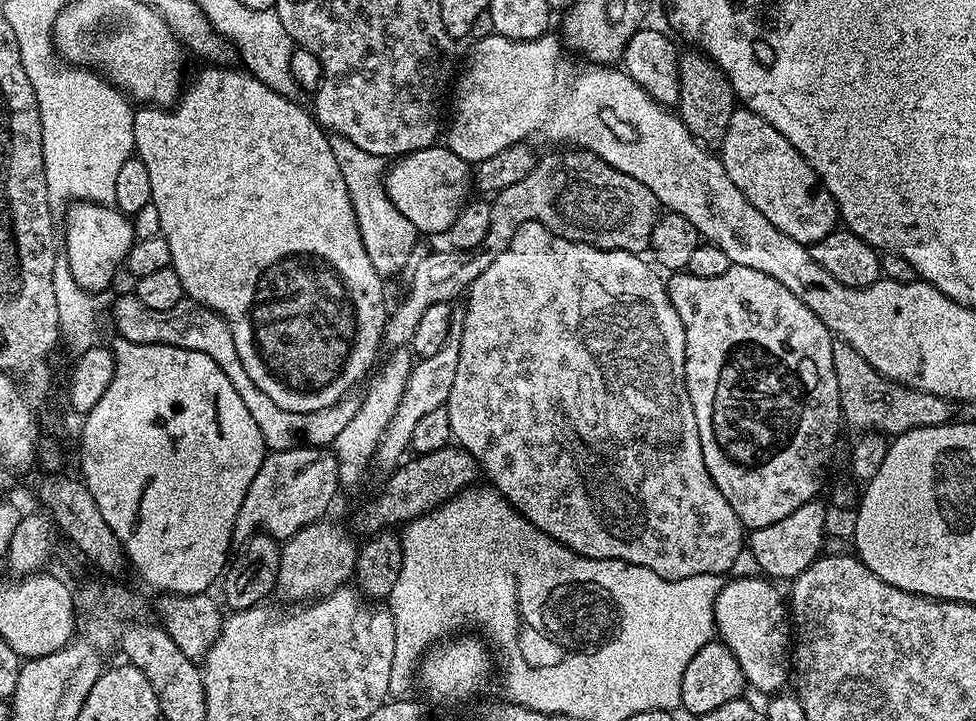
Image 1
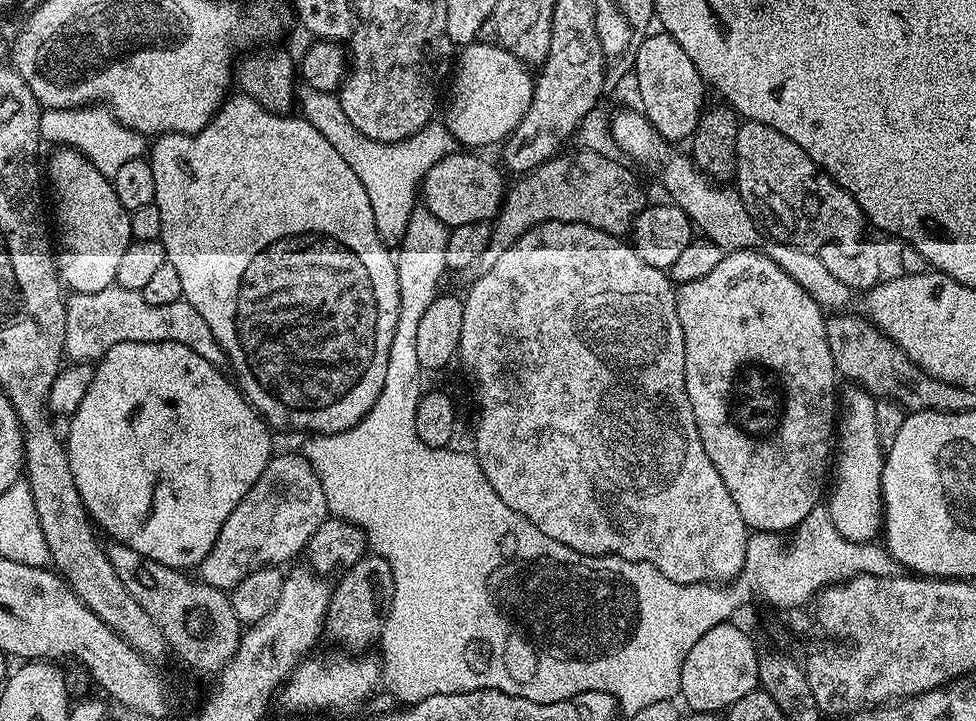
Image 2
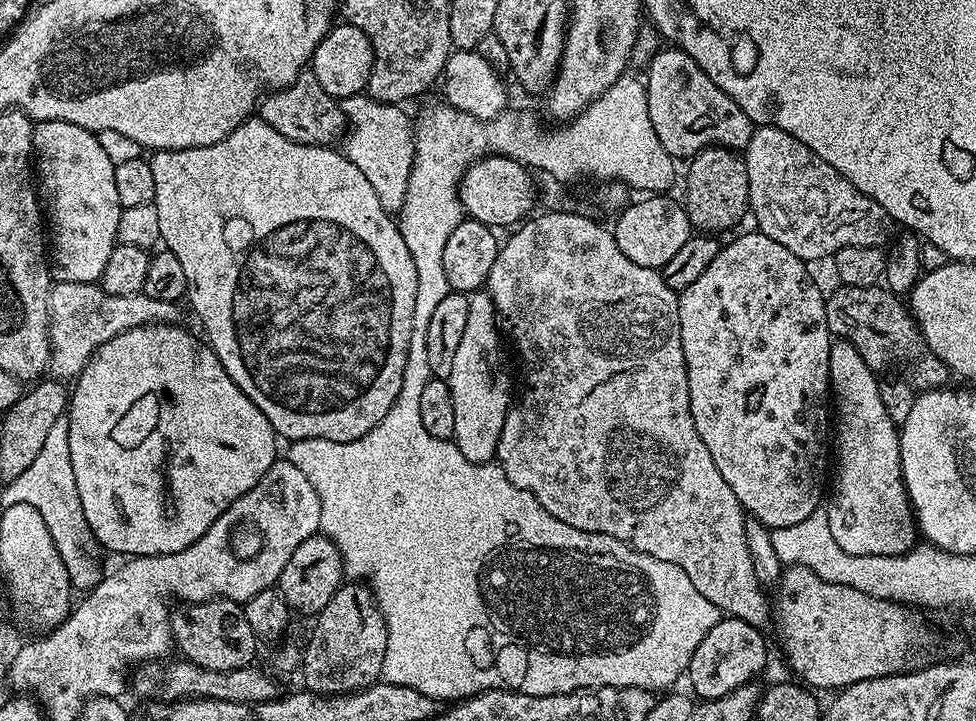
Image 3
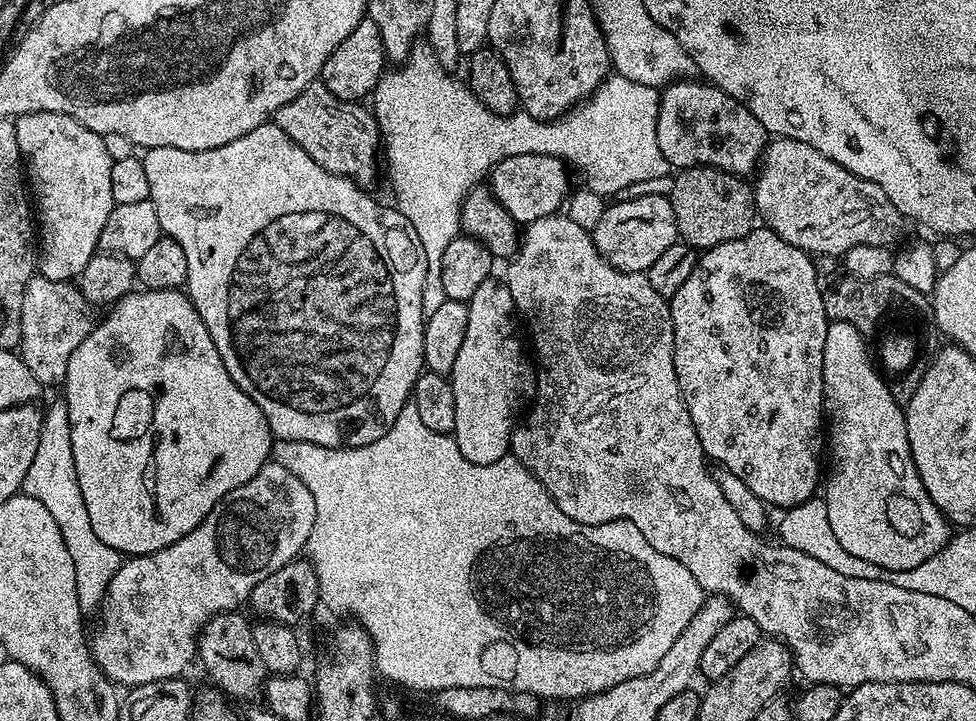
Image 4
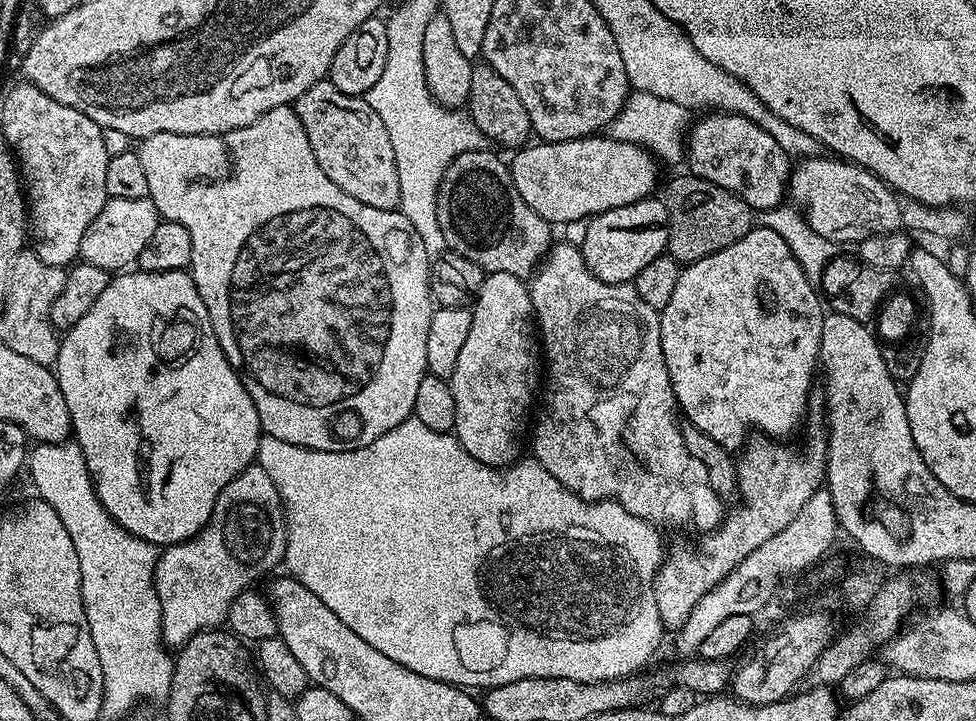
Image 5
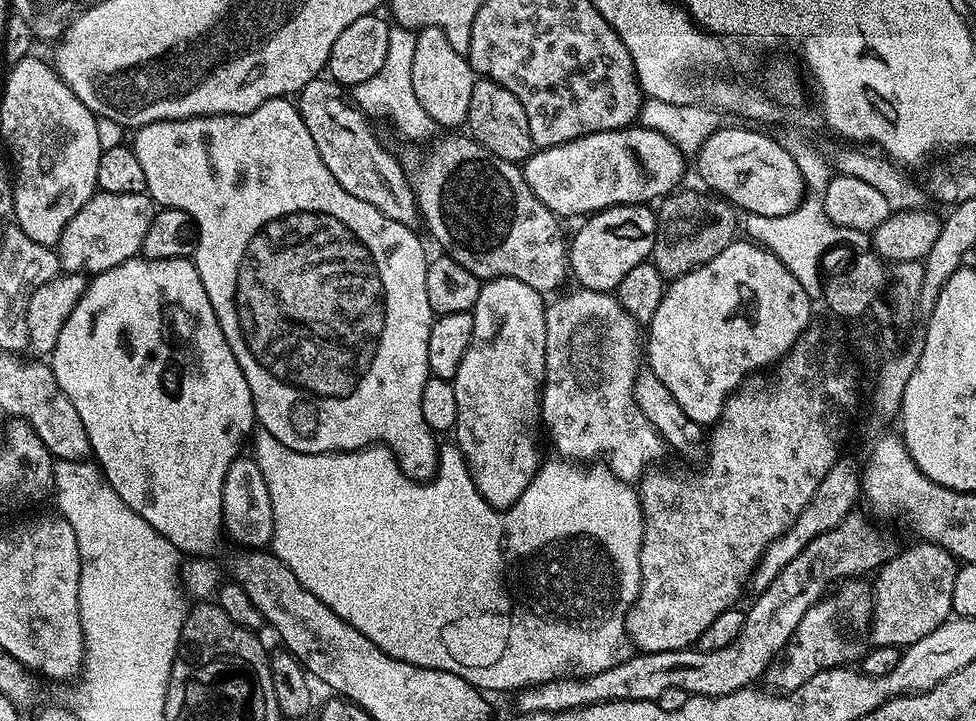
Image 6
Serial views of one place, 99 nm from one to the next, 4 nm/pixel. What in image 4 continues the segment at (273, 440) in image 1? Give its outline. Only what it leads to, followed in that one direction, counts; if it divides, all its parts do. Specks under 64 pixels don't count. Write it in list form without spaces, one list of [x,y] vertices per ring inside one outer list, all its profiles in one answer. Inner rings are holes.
[[[39,274],[30,278],[26,294],[22,298],[22,326],[18,355],[30,366],[30,374],[38,378],[42,386],[63,385],[66,366],[70,366],[70,354],[78,350],[94,327],[93,305],[80,292],[75,283],[51,280]]]

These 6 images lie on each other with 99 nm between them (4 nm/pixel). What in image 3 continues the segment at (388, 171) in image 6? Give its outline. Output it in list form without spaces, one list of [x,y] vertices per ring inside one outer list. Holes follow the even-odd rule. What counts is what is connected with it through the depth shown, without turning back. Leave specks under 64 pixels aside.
[[[311,70],[300,72],[293,84],[269,91],[258,105],[258,116],[274,126],[278,134],[299,144],[331,145],[332,139],[339,134],[340,127],[342,132],[346,124],[346,117],[339,103],[325,94],[322,86],[318,86],[318,78],[314,78]]]

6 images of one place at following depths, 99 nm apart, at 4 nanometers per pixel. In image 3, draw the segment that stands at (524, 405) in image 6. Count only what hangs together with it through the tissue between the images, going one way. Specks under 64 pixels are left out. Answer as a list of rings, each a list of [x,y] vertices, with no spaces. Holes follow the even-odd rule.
[[[477,290],[471,293],[470,296],[470,314],[466,318],[466,334],[462,338],[461,344],[458,346],[458,351],[454,357],[454,370],[450,377],[452,393],[454,394],[454,443],[462,450],[462,454],[472,464],[487,464],[495,461],[496,451],[498,450],[498,438],[502,436],[502,422],[506,422],[506,414],[508,409],[514,403],[514,392],[512,396],[512,376],[508,373],[508,364],[504,361],[504,344],[500,341],[502,337],[501,329],[498,327],[498,317],[496,315],[496,307],[494,302],[489,298],[487,291]]]

